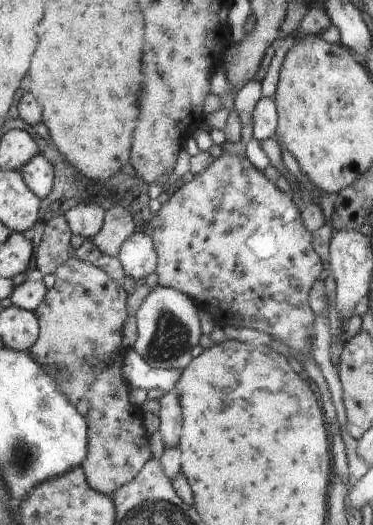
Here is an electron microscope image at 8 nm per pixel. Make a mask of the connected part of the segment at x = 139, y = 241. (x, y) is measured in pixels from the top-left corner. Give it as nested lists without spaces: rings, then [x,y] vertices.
[[[133,232],[120,247],[119,260],[124,274],[137,280],[151,275],[157,267],[156,247],[147,234]]]

